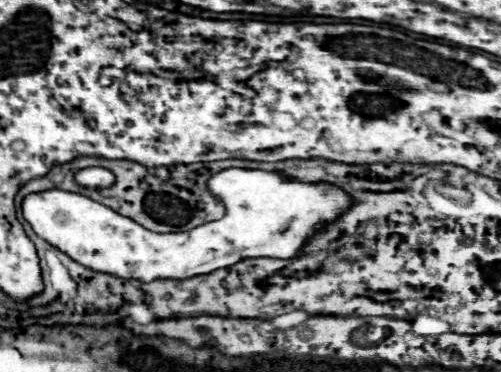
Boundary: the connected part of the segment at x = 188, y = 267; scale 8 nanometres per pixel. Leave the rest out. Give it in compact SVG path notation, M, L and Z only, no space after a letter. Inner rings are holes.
M258 169L220 171L212 175L208 189L226 205L226 215L186 233L148 231L110 207L64 189L26 195L22 199L22 215L38 237L84 267L148 283L154 279L188 279L212 273L220 267L234 265L244 257L296 257L310 235L338 219L338 215L350 207L350 197L338 187L286 181L278 173Z

